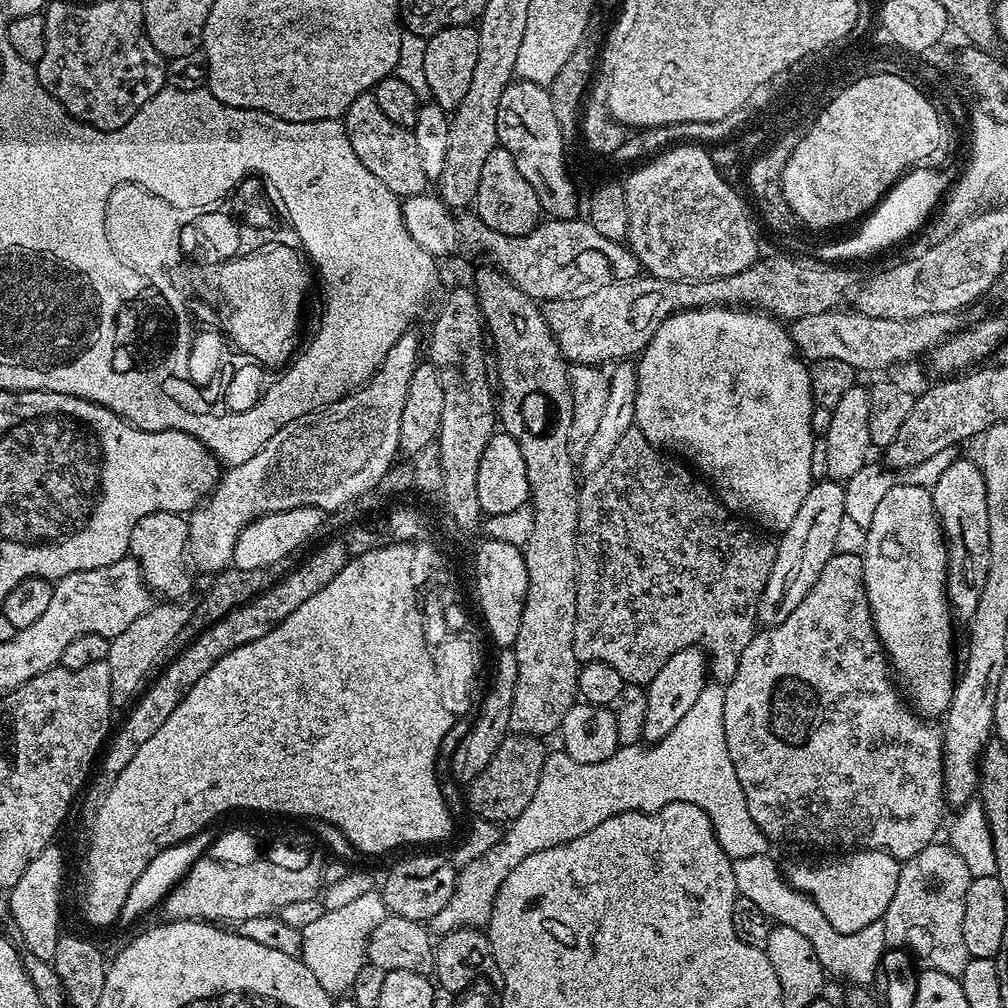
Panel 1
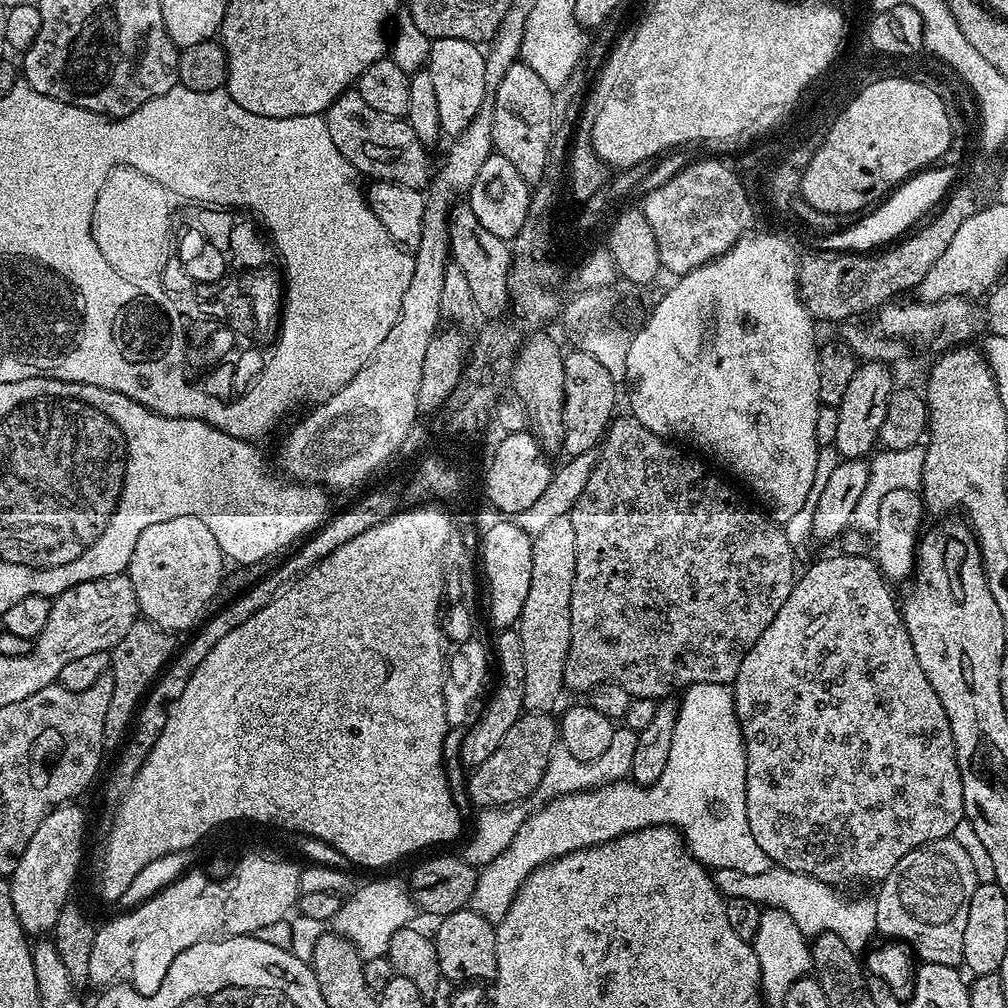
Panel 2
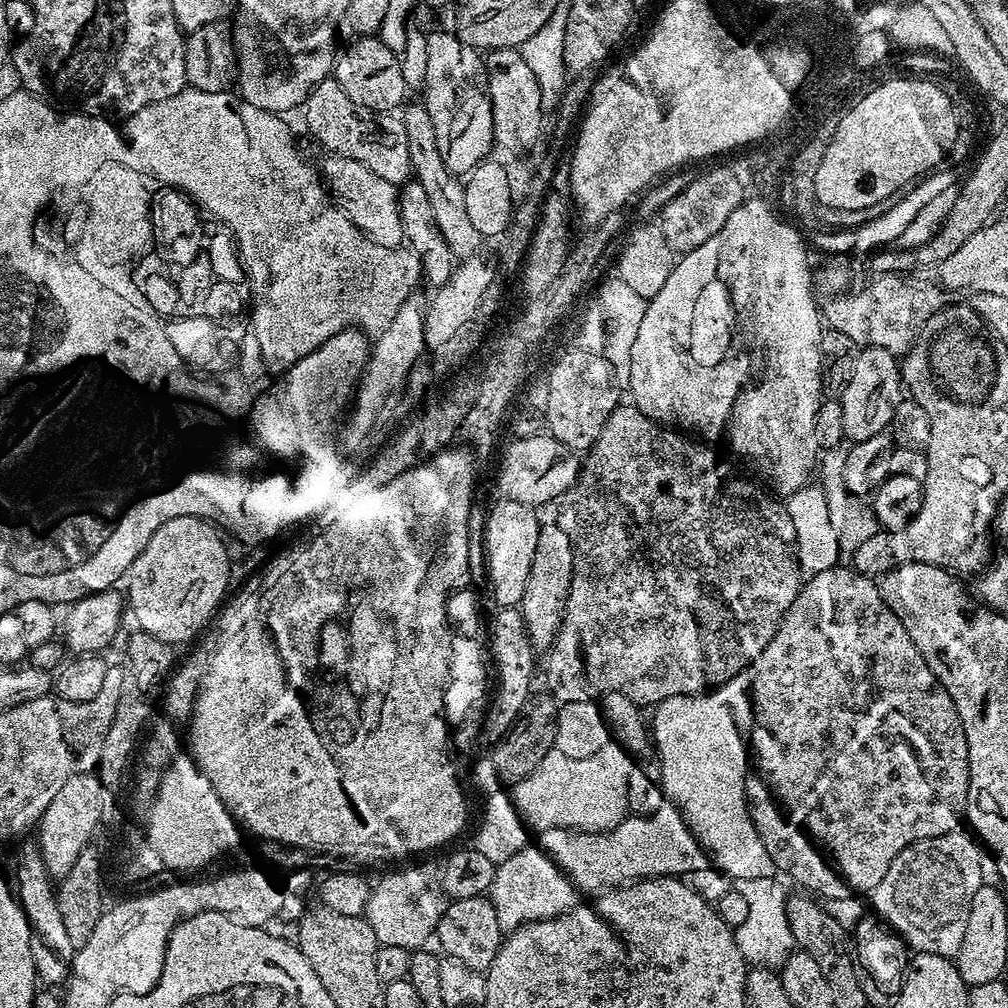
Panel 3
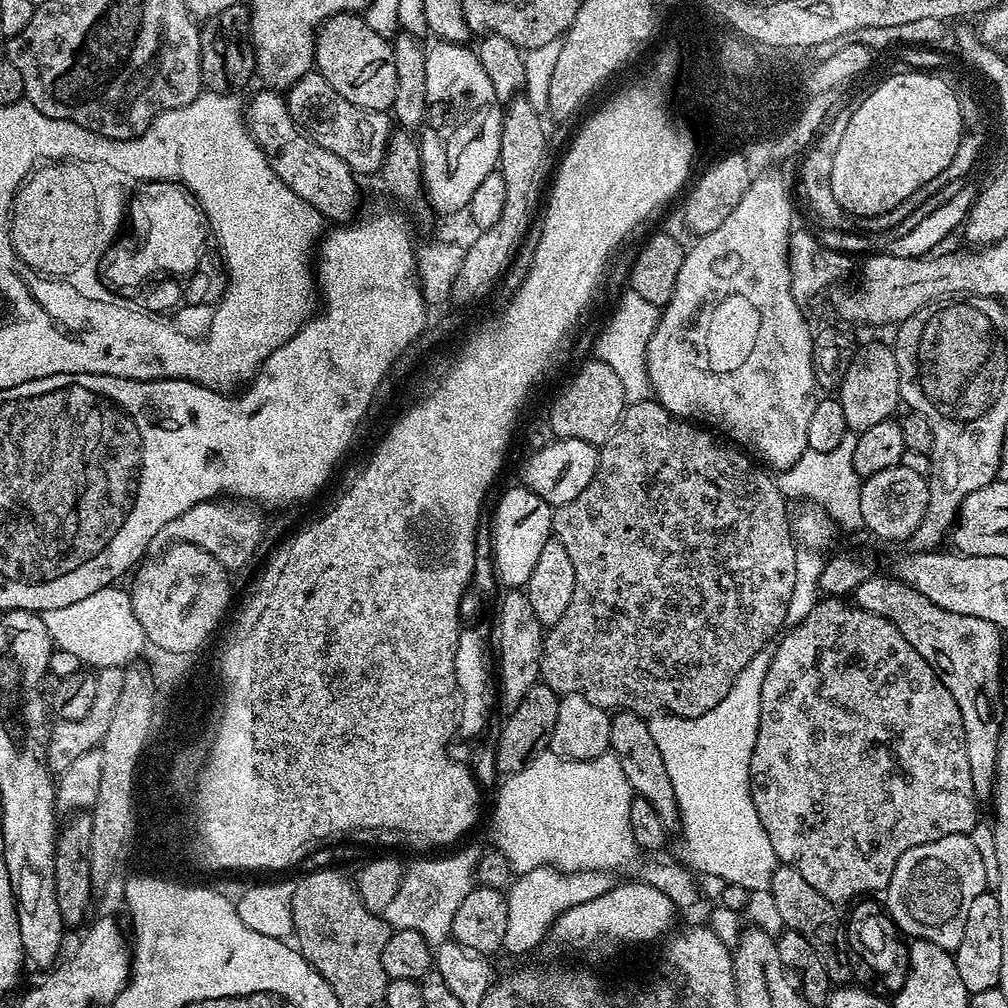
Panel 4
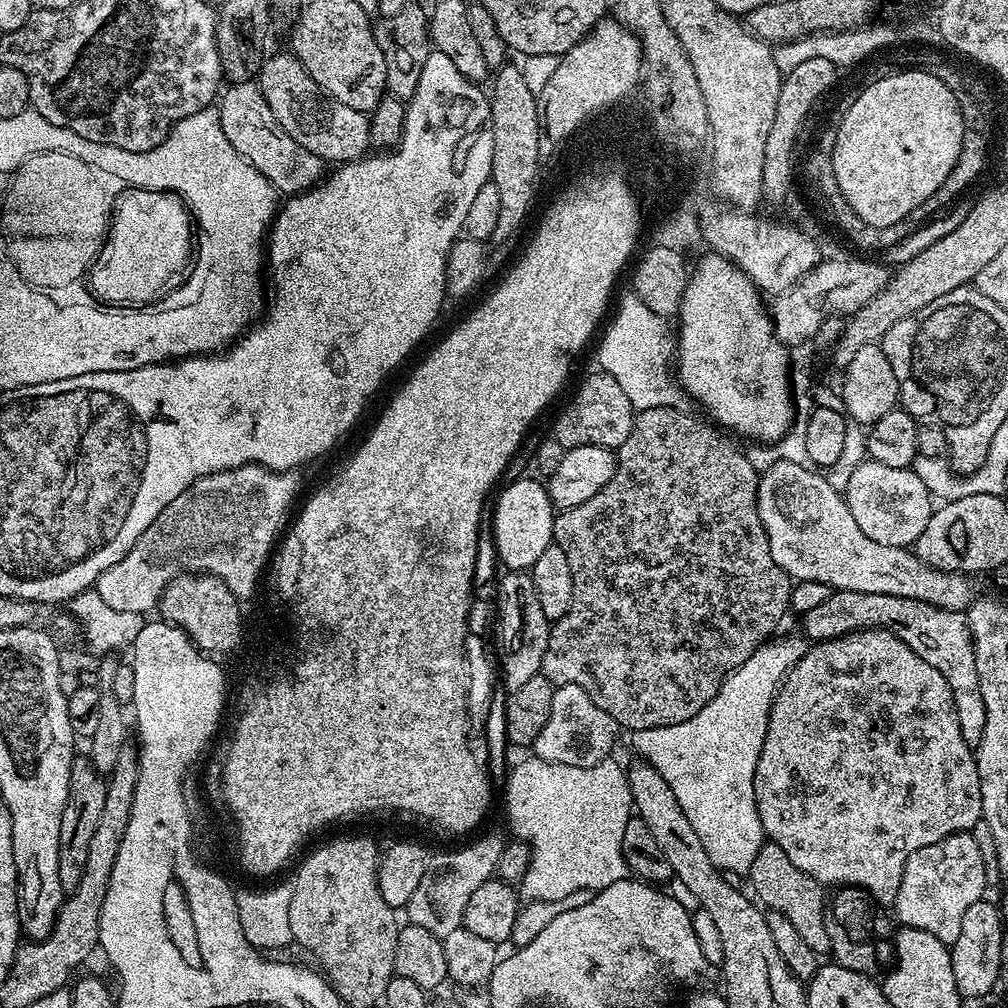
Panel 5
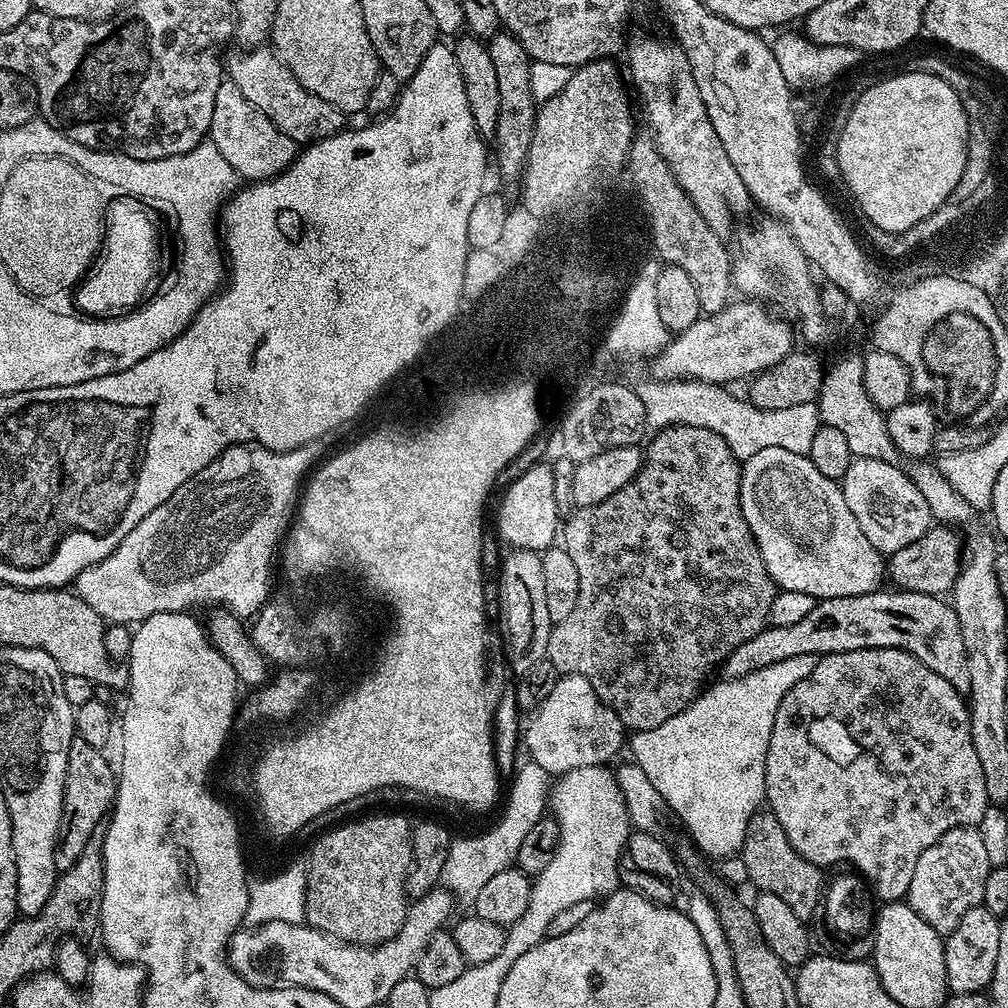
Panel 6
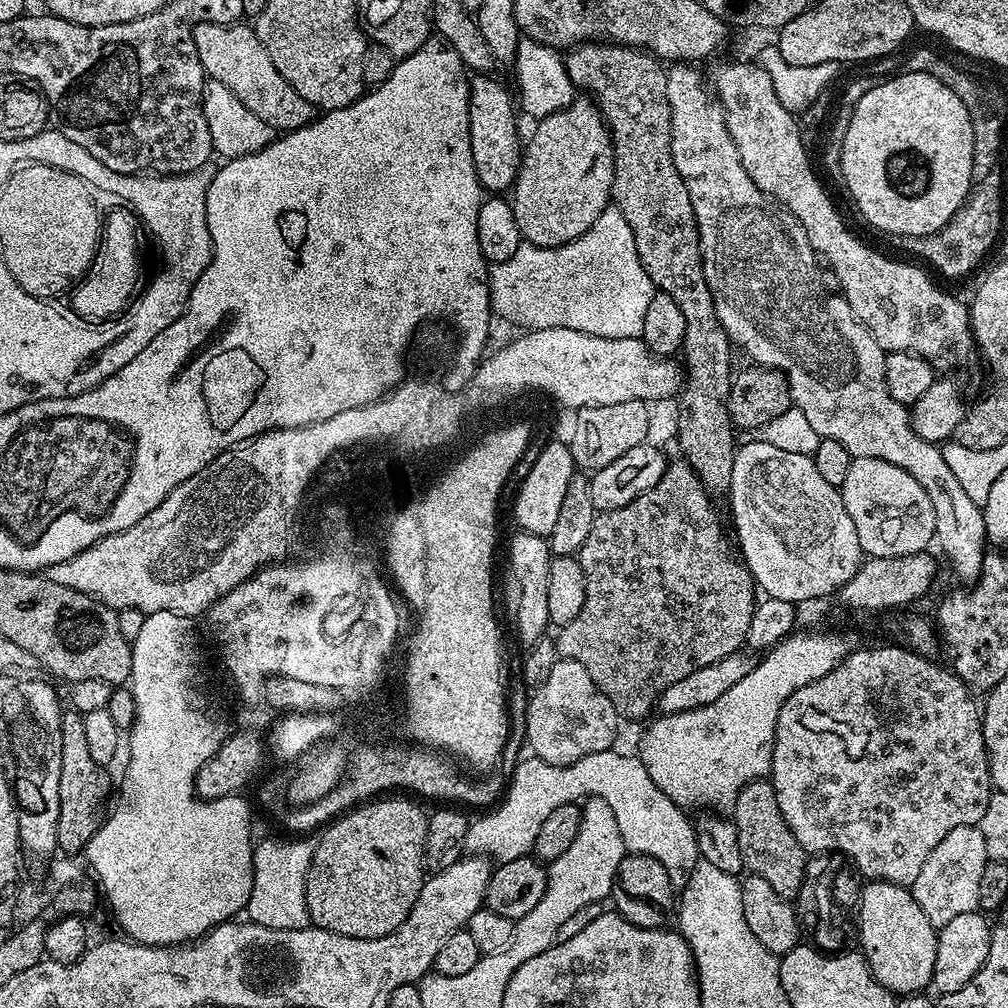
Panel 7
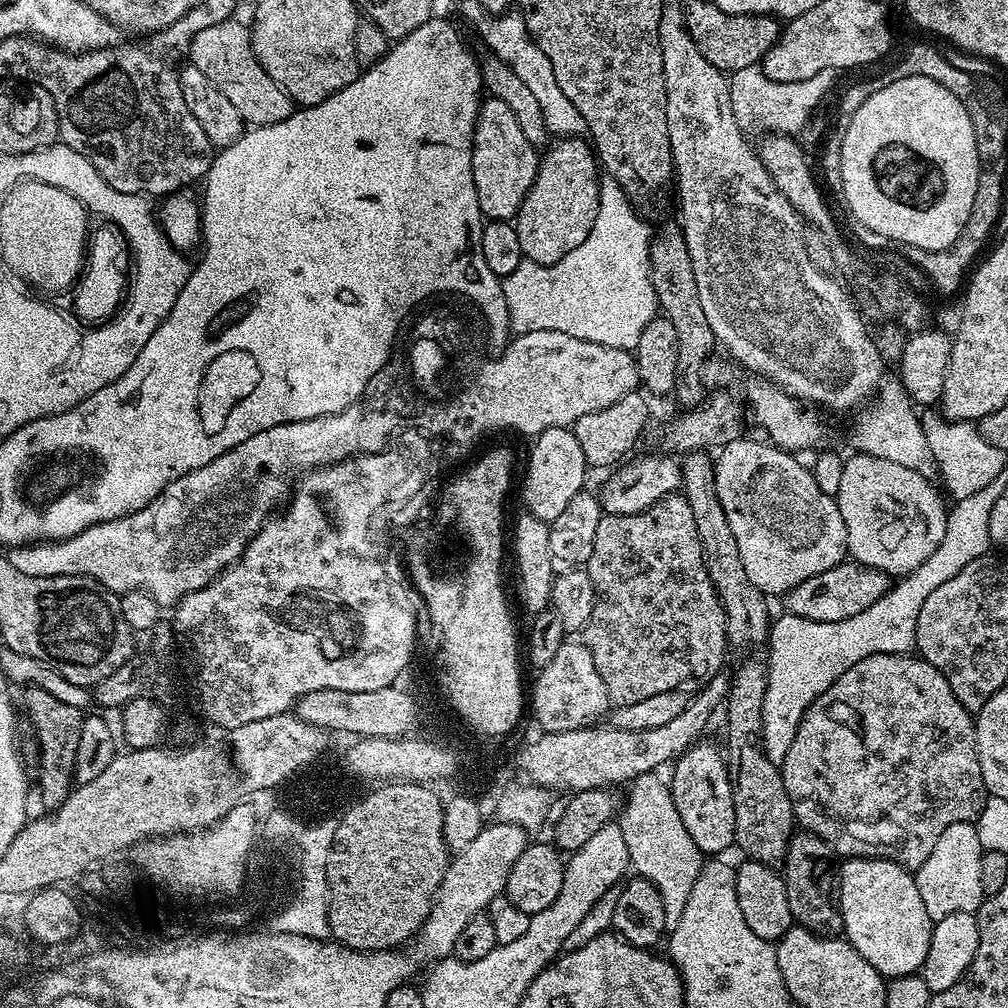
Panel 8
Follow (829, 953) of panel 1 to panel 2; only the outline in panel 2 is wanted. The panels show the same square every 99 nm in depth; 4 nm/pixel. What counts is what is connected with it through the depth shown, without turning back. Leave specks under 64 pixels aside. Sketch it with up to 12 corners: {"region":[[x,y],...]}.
{"region":[[717,868],[727,899],[781,908],[809,938],[857,954],[877,935],[875,899],[847,900],[789,868]]}

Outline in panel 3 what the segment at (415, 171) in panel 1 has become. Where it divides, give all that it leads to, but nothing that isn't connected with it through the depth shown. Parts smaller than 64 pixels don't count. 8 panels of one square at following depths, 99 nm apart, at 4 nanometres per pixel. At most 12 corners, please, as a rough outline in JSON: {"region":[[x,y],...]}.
{"region":[[334,78],[304,99],[331,155],[397,186],[413,175],[399,115],[372,112]]}

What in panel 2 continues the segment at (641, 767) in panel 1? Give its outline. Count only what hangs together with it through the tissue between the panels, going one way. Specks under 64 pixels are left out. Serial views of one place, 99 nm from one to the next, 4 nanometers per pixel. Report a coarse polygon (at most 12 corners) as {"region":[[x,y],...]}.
{"region":[[727,684],[683,689],[670,762],[525,815],[479,869],[502,922],[534,870],[666,824],[705,868],[762,874]]}

